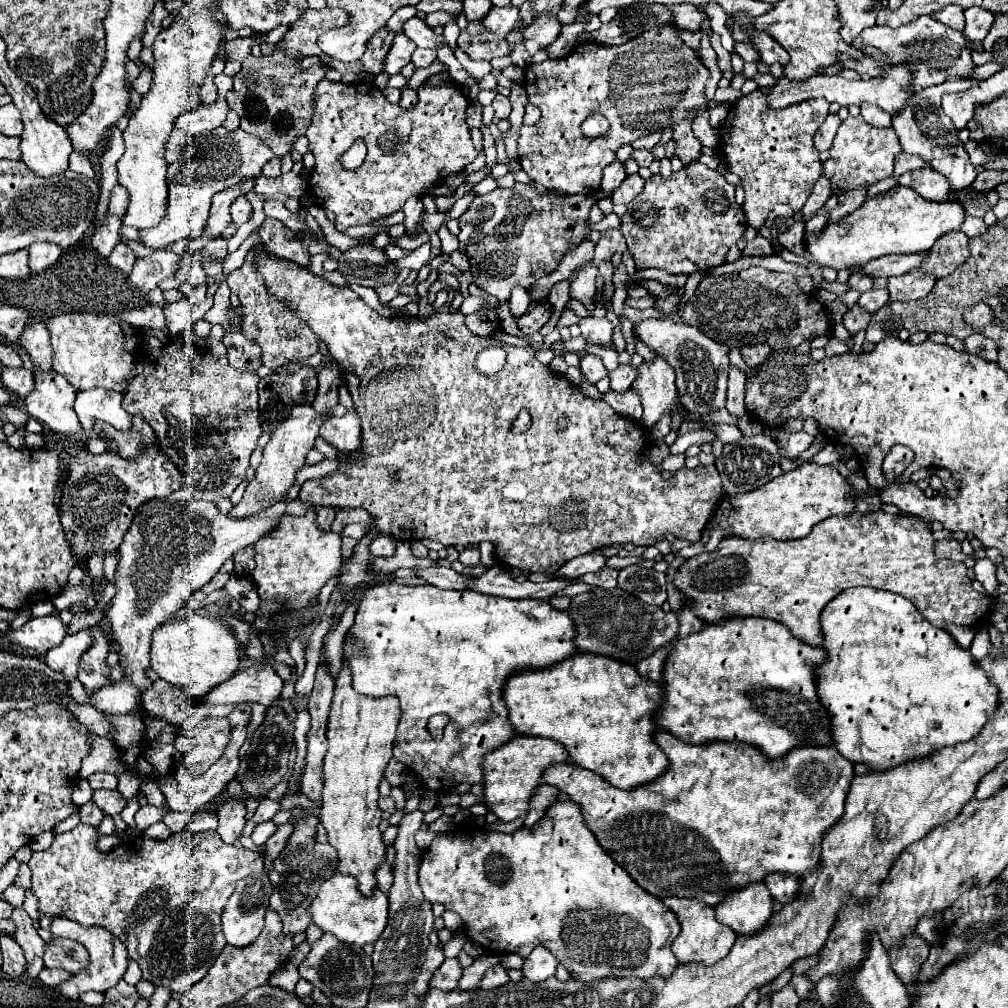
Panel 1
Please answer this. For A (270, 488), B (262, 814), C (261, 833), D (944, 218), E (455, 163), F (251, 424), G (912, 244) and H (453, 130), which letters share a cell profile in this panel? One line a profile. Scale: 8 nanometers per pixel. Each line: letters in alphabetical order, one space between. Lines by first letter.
A
B
C
D G
E H
F

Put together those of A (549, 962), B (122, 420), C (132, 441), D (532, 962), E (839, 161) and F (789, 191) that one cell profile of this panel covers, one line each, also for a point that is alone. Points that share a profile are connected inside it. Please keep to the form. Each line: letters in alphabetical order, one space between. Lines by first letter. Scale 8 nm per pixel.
A D
B
C
E
F

